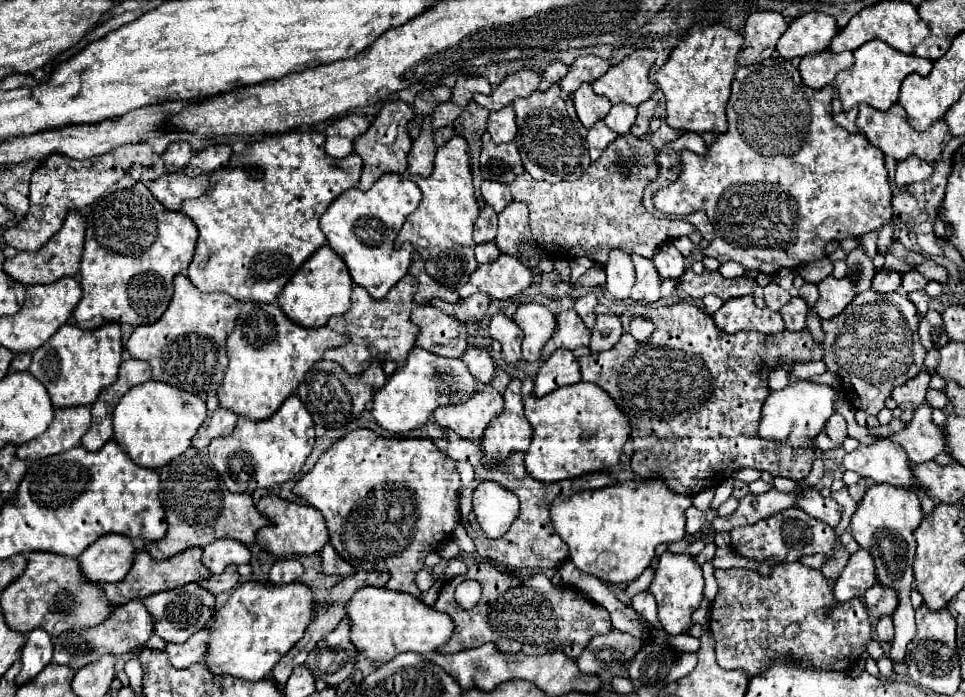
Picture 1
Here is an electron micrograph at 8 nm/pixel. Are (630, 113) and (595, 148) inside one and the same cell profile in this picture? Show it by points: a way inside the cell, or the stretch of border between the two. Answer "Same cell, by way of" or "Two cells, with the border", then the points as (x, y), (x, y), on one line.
Two cells, with the border (603, 120), (603, 122), (605, 122), (606, 124), (606, 127), (613, 130), (613, 132), (616, 132), (618, 134), (618, 137)

